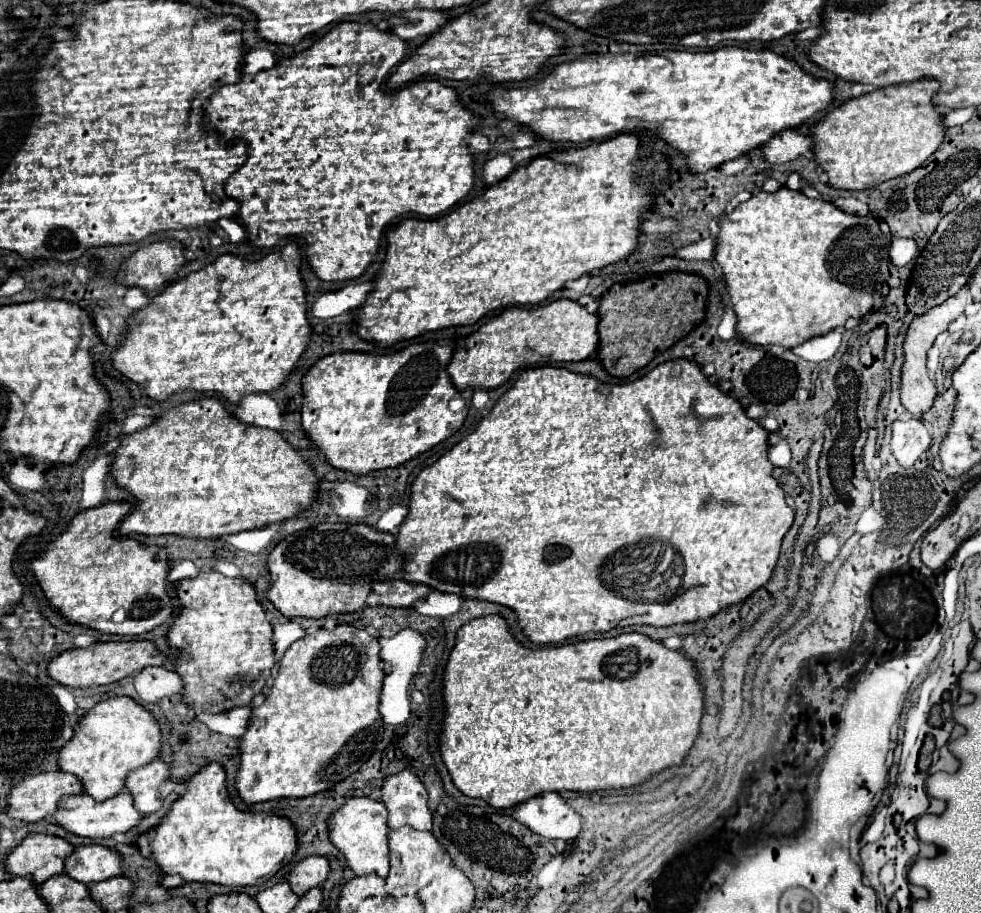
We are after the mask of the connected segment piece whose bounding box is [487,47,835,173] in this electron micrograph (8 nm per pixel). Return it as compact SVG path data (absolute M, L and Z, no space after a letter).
M719 47L715 51L699 51L699 53L691 53L691 51L661 51L661 53L651 53L651 55L641 55L635 57L635 53L623 53L623 55L585 55L581 59L575 59L571 63L561 63L557 65L541 83L525 87L525 89L495 89L487 95L487 99L491 101L493 109L497 113L505 113L509 119L515 119L517 123L525 125L527 129L539 133L543 139L547 141L587 141L587 139L607 139L613 137L617 133L639 133L645 129L659 129L659 135L673 147L677 147L679 151L683 151L689 157L689 169L697 171L697 173L705 173L709 169L719 167L725 161L737 159L741 155L747 155L749 151L757 149L759 145L767 143L771 137L775 137L777 133L791 129L791 127L799 127L803 125L807 119L811 119L813 115L825 111L835 97L835 85L827 79L821 77L813 77L811 73L803 71L799 67L799 63L795 63L793 59L787 59L783 55L777 55L773 51L749 51L749 49L741 49L741 47Z

